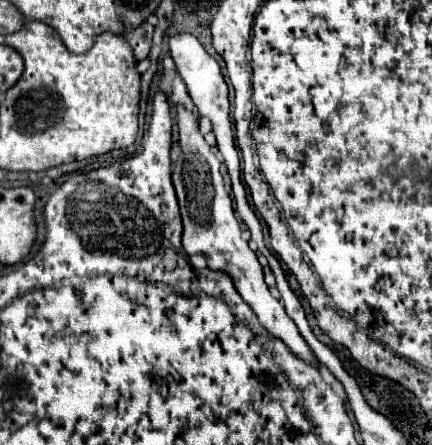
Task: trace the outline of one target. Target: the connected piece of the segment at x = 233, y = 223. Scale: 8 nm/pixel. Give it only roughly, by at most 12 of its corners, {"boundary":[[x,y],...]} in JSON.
{"boundary":[[178,112],[174,162],[188,256],[228,272],[260,324],[314,362],[270,294],[194,112]]}

